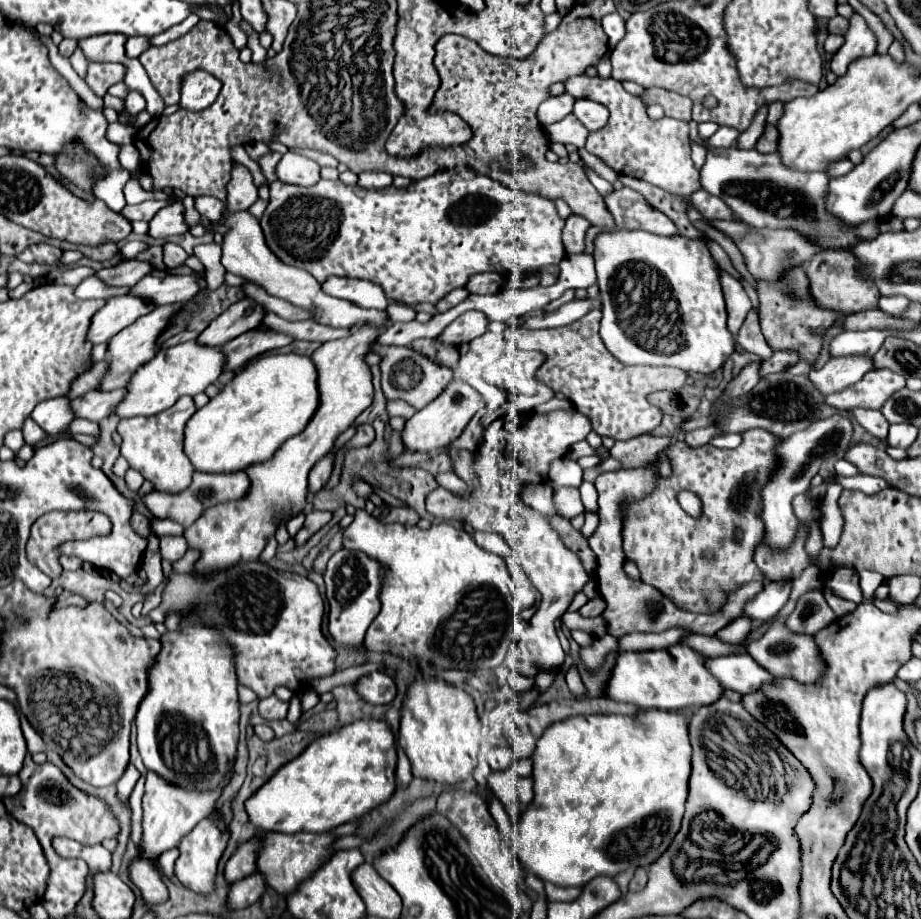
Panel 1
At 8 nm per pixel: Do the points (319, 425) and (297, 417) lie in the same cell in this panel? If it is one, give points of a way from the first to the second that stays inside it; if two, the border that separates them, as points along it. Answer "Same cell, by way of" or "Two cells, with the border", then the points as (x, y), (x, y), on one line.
Two cells, with the border (265, 461), (272, 459), (277, 449), (287, 439), (302, 433), (307, 428), (309, 421), (315, 416), (318, 404), (320, 403), (318, 373), (315, 366)

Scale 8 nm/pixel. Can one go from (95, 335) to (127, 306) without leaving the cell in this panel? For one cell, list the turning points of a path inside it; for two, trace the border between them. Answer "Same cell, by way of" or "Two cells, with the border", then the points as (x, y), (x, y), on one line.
Same cell, by way of (94, 333)

